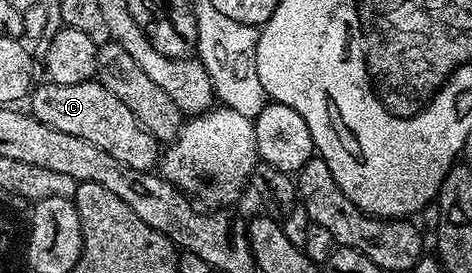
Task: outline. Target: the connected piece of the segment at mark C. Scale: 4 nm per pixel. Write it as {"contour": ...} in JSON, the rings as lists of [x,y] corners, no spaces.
{"contour":[[[95,80],[82,84],[45,81],[43,85],[37,85],[30,95],[32,117],[58,132],[66,132],[66,136],[78,136],[82,140],[90,140],[90,144],[98,144],[102,152],[112,154],[114,160],[130,168],[145,172],[157,169],[162,158],[161,143],[140,123],[138,116],[102,83]]]}

